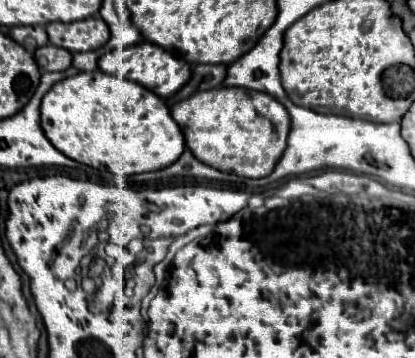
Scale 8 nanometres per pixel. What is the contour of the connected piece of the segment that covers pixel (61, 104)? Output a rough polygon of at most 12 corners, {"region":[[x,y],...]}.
{"region":[[98,69],[58,81],[60,153],[120,177],[184,151],[158,95]]}

